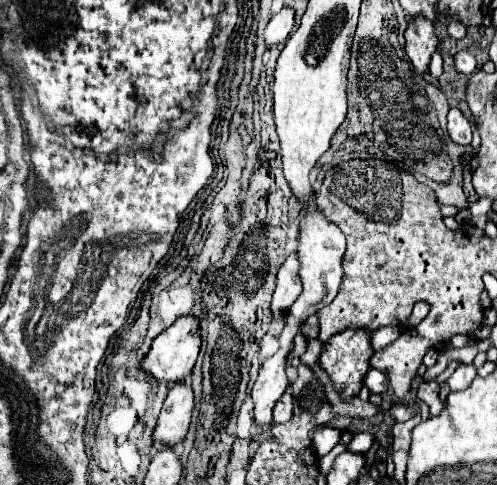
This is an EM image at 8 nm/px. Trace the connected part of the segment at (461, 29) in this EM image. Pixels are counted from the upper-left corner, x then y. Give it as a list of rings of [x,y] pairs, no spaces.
[[[451,18],[449,24],[447,24],[447,32],[449,32],[451,38],[459,40],[459,38],[465,36],[465,24],[461,20],[457,20],[457,18]]]

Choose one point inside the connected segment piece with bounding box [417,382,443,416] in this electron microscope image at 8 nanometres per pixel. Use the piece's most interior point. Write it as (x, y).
(429, 393)

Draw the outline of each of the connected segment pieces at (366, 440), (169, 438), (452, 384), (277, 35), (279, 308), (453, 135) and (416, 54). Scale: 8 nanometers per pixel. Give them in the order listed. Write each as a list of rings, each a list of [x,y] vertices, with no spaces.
[[[363,432],[363,434],[355,434],[353,440],[347,444],[347,450],[351,452],[357,452],[357,454],[365,454],[375,442],[375,436],[369,434],[369,432]]]
[[[187,382],[181,384],[173,384],[159,420],[157,420],[157,428],[153,432],[153,442],[161,442],[161,444],[177,444],[185,438],[189,422],[191,422],[191,414],[193,414],[193,388]]]
[[[461,364],[453,374],[451,374],[451,378],[447,380],[447,384],[449,384],[449,388],[451,388],[451,392],[455,390],[465,390],[471,382],[473,382],[473,378],[477,376],[477,370],[473,368],[473,364],[471,366],[467,366],[467,364]]]
[[[291,6],[281,8],[271,18],[271,22],[267,24],[267,30],[265,30],[265,42],[267,42],[267,46],[275,46],[275,44],[287,40],[293,24],[295,24],[295,10]]]
[[[295,254],[287,256],[287,260],[281,264],[277,274],[277,288],[271,298],[271,314],[273,320],[283,320],[285,312],[291,308],[291,304],[301,294],[301,280],[299,280],[299,260]]]
[[[451,108],[447,120],[449,120],[449,122],[447,122],[449,138],[451,138],[455,144],[471,144],[471,124],[469,124],[469,120],[461,114],[461,110]]]
[[[427,18],[409,20],[409,26],[405,30],[405,40],[407,40],[405,42],[405,52],[407,52],[415,72],[425,76],[425,72],[429,68],[431,54],[439,46],[439,40],[435,36],[433,24]]]

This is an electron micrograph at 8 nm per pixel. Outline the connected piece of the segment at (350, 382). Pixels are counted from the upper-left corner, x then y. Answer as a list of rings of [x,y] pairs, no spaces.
[[[345,330],[327,342],[319,356],[319,366],[329,374],[329,378],[335,384],[335,390],[343,400],[357,396],[359,390],[363,388],[363,378],[365,372],[369,370],[369,358],[373,356],[369,336],[371,334],[365,330]]]

